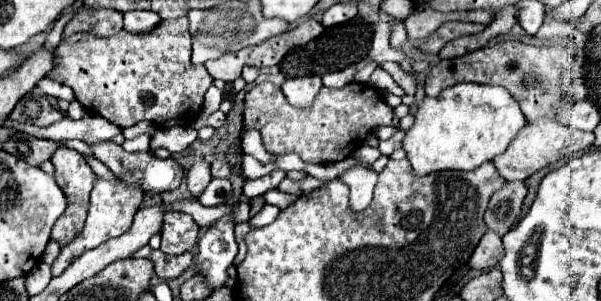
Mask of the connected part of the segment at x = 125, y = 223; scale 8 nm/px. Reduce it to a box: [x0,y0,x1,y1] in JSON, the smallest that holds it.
[51,175,143,277]

